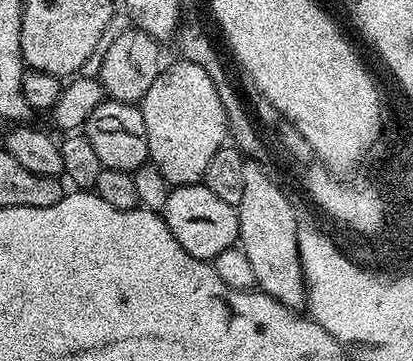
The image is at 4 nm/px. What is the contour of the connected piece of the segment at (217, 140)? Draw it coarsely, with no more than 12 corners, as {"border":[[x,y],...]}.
{"border":[[172,64],[138,107],[169,185],[203,181],[228,116],[202,66]]}

